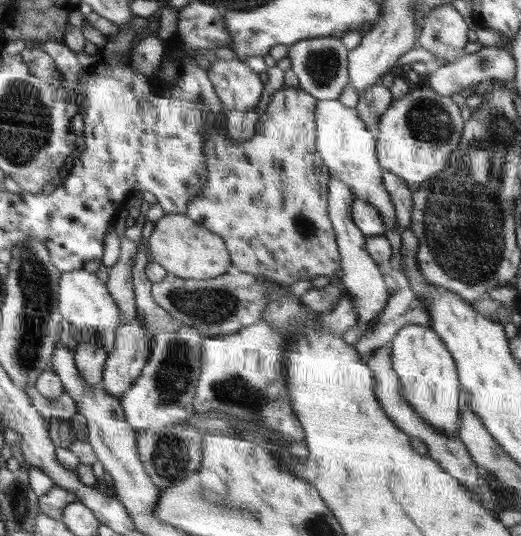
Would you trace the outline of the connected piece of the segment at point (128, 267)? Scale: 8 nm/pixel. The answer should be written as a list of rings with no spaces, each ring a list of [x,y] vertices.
[[[120,234],[121,252],[115,265],[108,268],[106,286],[114,296],[124,323],[136,319],[136,301],[132,282],[132,267],[137,256],[137,242]]]

